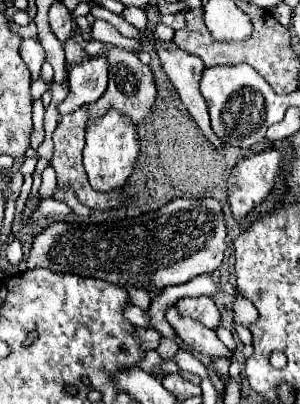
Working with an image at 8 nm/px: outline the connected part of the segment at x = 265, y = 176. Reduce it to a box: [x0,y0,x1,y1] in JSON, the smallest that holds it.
[228,150,278,220]

